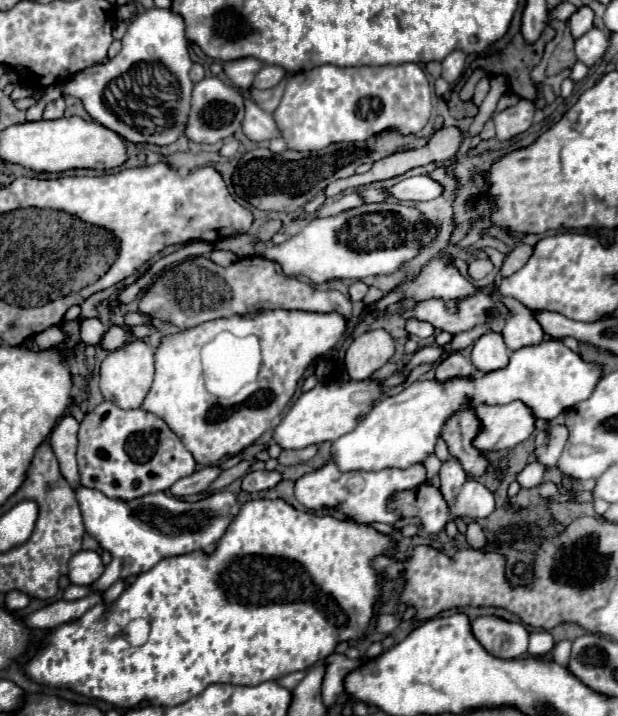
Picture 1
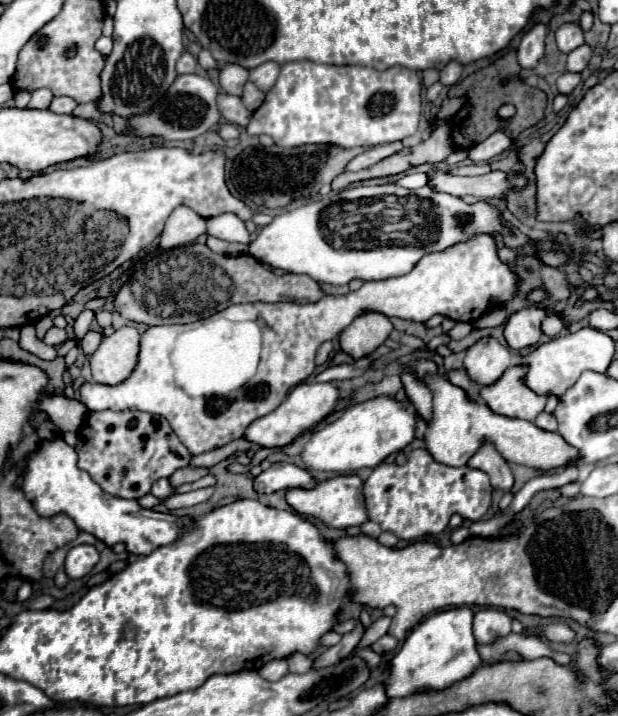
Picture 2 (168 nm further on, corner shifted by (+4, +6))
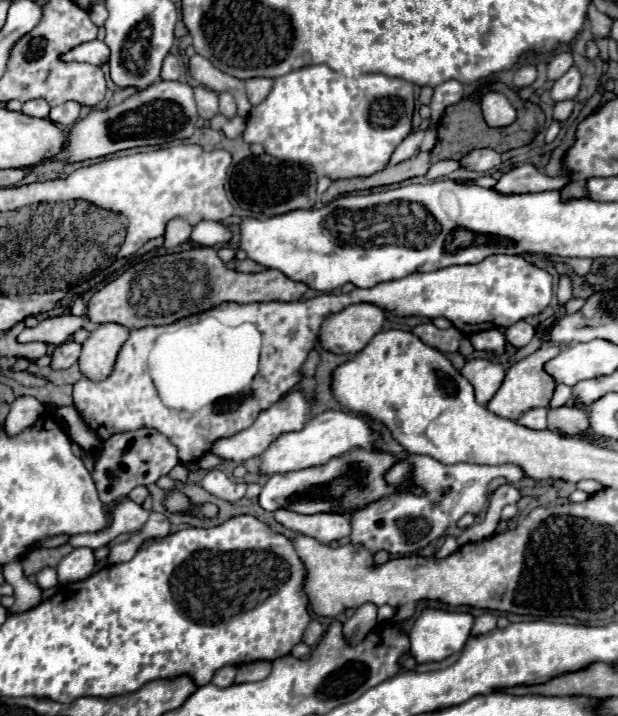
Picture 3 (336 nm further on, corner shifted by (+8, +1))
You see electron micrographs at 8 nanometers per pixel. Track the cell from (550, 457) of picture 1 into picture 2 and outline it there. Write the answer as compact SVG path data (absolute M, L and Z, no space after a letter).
M540 412L540 416L536 416L534 424L540 426L542 430L550 430L550 432L558 430L558 422L556 422L554 414L548 414L548 412Z

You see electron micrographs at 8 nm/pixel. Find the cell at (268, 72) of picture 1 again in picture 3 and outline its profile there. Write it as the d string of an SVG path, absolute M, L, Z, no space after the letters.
M252 77L246 81L246 91L248 91L248 99L252 105L258 105L260 101L264 101L264 97L270 93L272 89L272 79L268 77Z

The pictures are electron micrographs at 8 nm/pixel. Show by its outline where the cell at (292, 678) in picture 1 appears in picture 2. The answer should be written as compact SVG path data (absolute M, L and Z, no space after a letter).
M272 660L272 662L264 664L264 666L258 670L258 674L260 674L262 678L266 678L266 680L280 680L286 672L288 672L286 660Z

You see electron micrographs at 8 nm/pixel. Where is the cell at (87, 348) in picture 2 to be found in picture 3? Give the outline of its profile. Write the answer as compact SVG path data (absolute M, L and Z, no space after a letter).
M68 341L60 347L56 347L56 351L52 353L52 367L54 369L68 369L72 367L74 363L78 363L80 359L80 351L82 351L82 345L76 343L76 341Z

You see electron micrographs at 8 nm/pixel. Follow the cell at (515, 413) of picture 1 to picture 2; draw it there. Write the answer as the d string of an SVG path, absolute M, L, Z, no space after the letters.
M524 364L510 366L498 382L482 388L480 398L496 414L502 414L508 418L534 420L544 410L548 396L540 396L532 392L524 384L526 374L528 374L528 366Z

